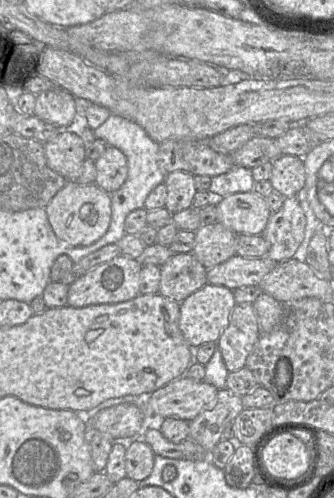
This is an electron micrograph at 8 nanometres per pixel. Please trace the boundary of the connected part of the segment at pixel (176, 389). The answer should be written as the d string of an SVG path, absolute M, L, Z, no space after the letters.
M184 375L154 391L151 394L149 404L154 414L164 418L191 421L216 401L217 394L218 389L205 380L196 381Z

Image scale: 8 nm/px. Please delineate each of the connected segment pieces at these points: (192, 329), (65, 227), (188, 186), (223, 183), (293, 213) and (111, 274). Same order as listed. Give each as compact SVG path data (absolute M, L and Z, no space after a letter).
M206 283L180 303L179 328L191 348L217 342L236 305L233 290Z
M67 182L45 207L57 238L72 247L88 246L101 238L111 221L110 194L93 184Z
M173 171L166 174L164 179L166 187L166 202L164 208L170 214L188 209L197 192L194 185L194 176L184 171Z
M234 167L224 174L212 177L208 192L216 199L221 199L234 193L250 192L253 185L251 169Z
M296 196L285 198L282 207L272 212L262 236L268 243L267 257L275 262L287 261L293 258L305 236L306 216Z
M120 254L92 268L68 286L67 305L81 308L89 305L115 304L133 299L140 294L141 267L142 265L136 259Z

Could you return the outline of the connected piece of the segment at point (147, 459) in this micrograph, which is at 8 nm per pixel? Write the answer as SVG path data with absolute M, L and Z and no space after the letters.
M135 438L127 443L125 454L126 476L140 482L152 472L155 454L142 439Z

